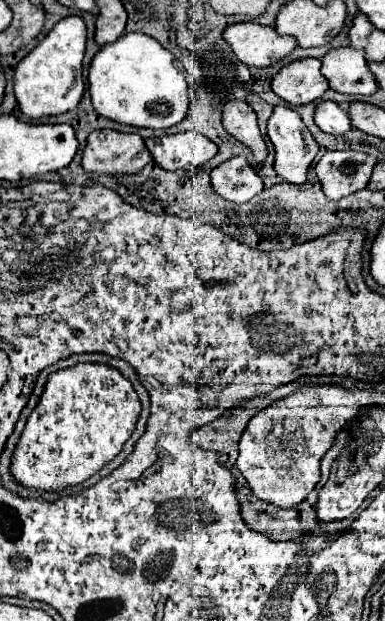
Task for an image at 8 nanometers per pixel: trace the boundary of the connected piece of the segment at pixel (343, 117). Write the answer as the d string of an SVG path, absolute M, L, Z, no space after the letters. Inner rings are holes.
M334 101L318 103L314 111L314 121L324 133L330 133L330 135L344 135L346 131L350 131L348 113Z

